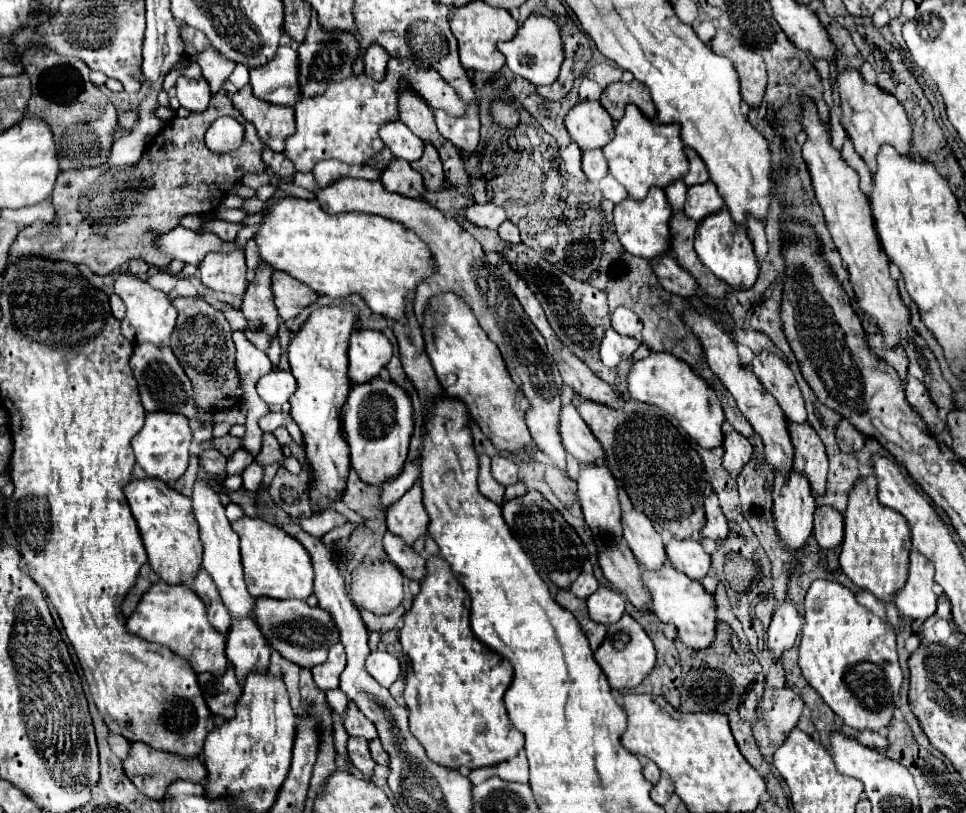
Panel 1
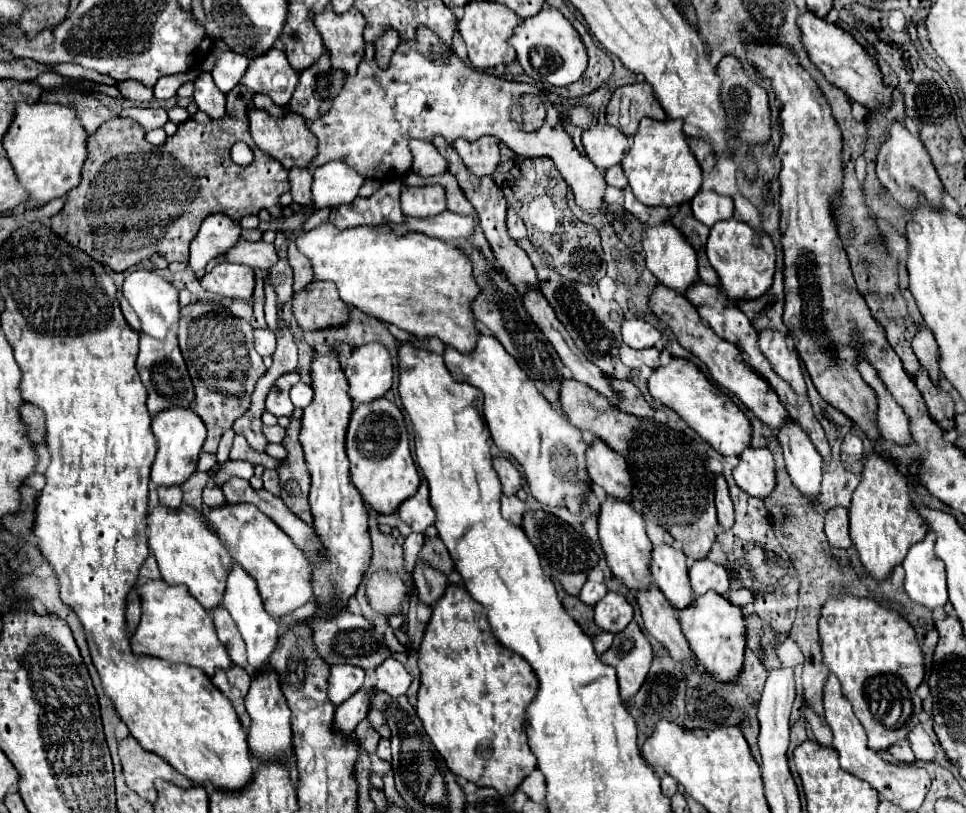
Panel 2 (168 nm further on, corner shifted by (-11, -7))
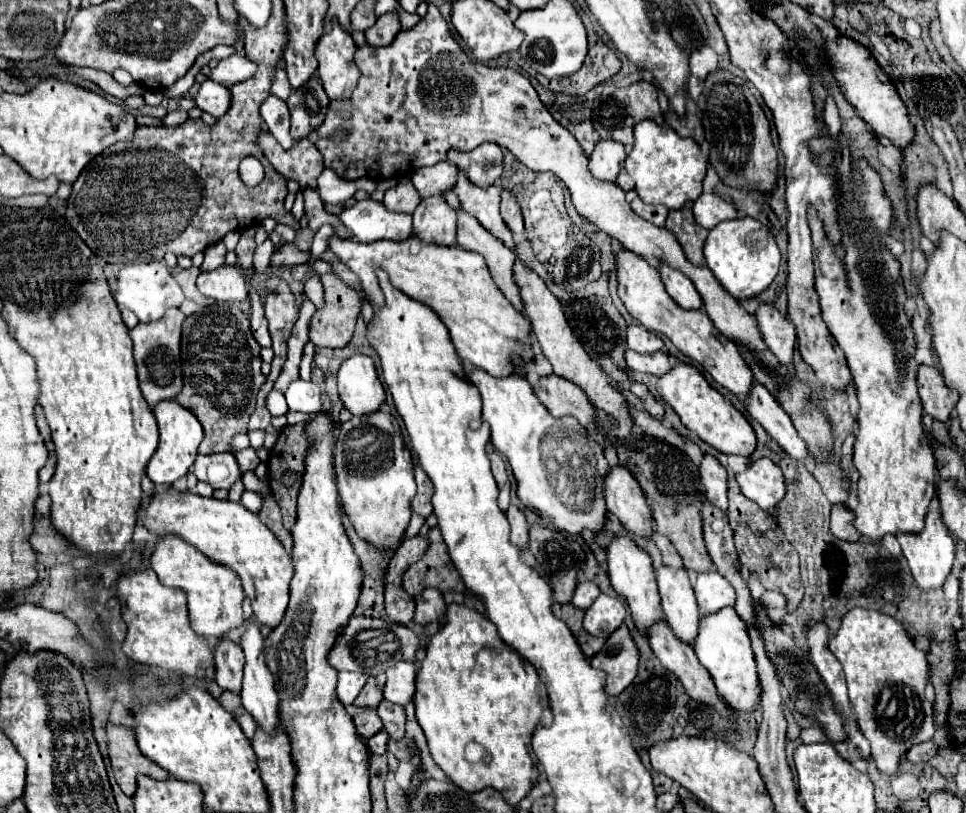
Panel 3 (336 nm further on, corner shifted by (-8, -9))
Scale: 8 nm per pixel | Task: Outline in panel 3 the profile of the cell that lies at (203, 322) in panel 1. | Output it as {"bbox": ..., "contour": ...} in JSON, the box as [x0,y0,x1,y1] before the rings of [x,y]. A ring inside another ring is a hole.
{"bbox":[177,305,265,455],"contour":[[[211,305],[185,319],[181,339],[183,391],[177,395],[177,401],[193,411],[205,429],[205,439],[199,445],[201,455],[229,451],[231,439],[237,433],[245,433],[257,391],[265,381],[259,351],[261,347],[251,333],[249,319],[233,305]]]}

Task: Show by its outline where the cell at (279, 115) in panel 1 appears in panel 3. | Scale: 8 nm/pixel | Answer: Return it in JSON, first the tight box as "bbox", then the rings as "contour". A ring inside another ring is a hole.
{"bbox":[259,133,325,191],"contour":[[[261,133],[259,145],[277,173],[281,173],[285,179],[297,181],[301,191],[305,187],[317,189],[317,177],[325,169],[325,163],[321,151],[315,147],[313,141],[295,141],[295,145],[289,151],[285,151],[271,133]]]}

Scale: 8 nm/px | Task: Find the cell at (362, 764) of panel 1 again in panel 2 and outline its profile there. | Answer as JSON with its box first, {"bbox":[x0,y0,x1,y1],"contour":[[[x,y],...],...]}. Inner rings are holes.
{"bbox":[356,719,380,755],"contour":[[[364,719],[364,721],[360,721],[360,725],[356,727],[356,739],[358,739],[358,743],[360,743],[360,747],[368,753],[368,755],[372,755],[372,753],[376,753],[376,745],[378,745],[378,741],[380,741],[380,735],[370,727],[370,723]]]}

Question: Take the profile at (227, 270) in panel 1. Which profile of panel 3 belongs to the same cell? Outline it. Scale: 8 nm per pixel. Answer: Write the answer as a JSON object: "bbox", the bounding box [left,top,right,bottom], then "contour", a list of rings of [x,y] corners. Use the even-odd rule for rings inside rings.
{"bbox":[197,265,247,301],"contour":[[[221,265],[213,271],[205,271],[197,277],[197,289],[201,295],[217,301],[245,301],[247,281],[241,271],[231,265]]]}

